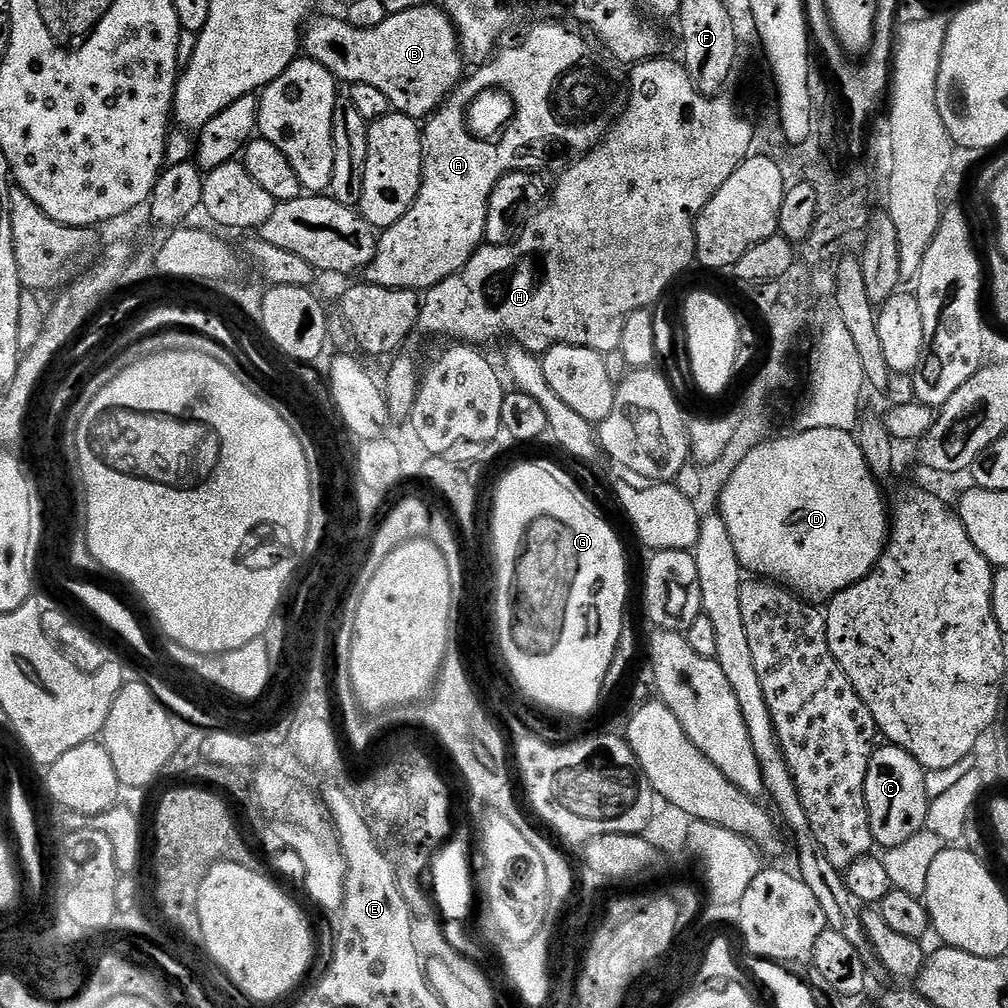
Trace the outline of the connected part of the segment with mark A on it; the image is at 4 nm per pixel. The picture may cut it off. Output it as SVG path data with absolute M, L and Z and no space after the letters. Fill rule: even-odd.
M564 24L534 25L521 44L513 48L501 47L487 64L479 65L473 71L476 72L473 76L465 75L456 89L444 98L444 103L427 117L420 133L420 189L410 210L406 210L394 226L379 233L374 258L362 272L367 283L387 288L427 290L461 272L485 243L488 199L500 177L517 171L521 165L532 170L540 156L563 140L579 150L589 147L590 133L564 128L555 121L544 101L552 81L584 50L587 37L580 32L571 32ZM496 92L504 94L510 104L506 126L492 127L488 137L468 136L460 122L464 104L470 98L483 98L484 94Z

